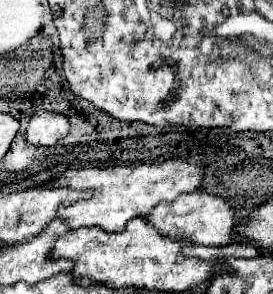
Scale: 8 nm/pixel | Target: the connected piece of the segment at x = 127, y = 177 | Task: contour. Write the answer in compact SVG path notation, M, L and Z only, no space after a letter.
M170 158L160 164L138 164L138 166L114 166L114 168L84 168L68 170L56 180L60 186L64 182L80 182L80 190L94 190L94 196L76 206L60 210L58 218L68 220L70 228L98 226L106 232L124 232L126 224L136 216L148 216L160 202L174 202L184 192L202 190L204 170L182 158Z

